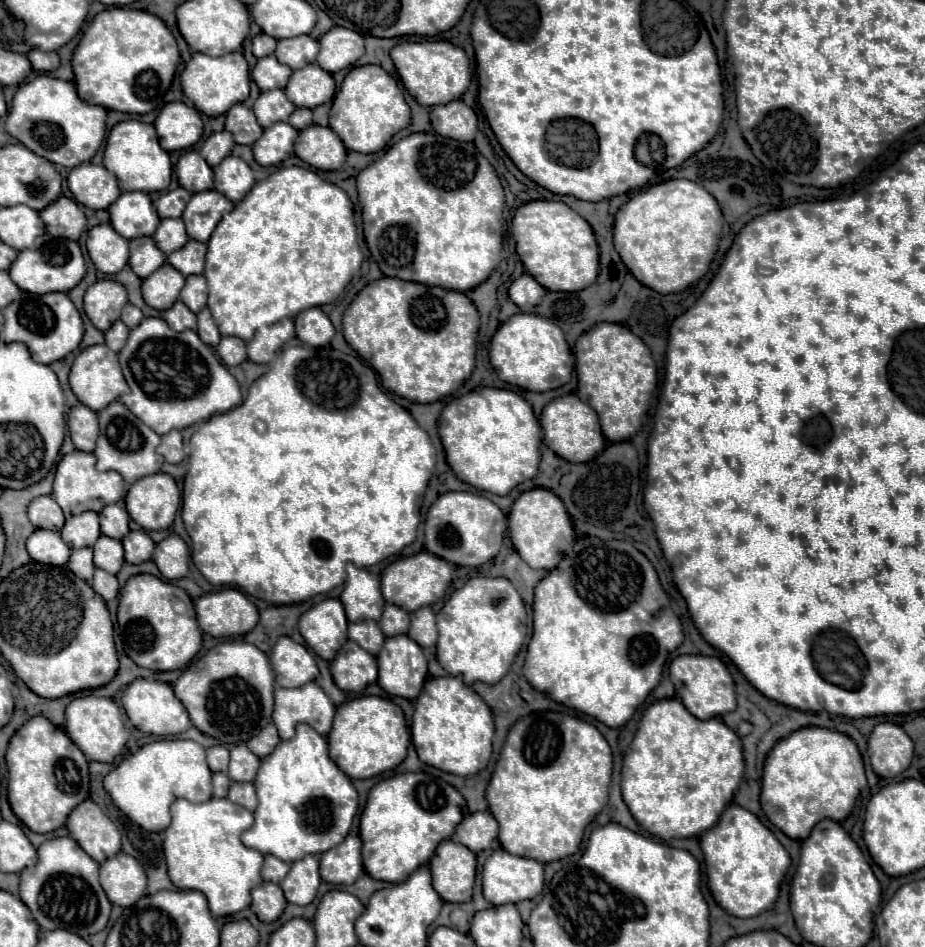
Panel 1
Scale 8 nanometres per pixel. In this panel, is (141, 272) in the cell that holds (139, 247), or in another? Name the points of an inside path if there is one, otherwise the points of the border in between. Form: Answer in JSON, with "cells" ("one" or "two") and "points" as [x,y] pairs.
{"cells":"one","points":[[148,264]]}

